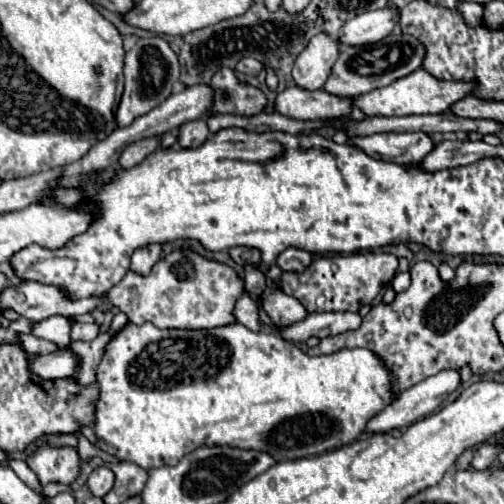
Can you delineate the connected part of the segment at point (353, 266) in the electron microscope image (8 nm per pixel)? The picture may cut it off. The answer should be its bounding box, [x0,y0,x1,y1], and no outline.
[280,251,398,312]

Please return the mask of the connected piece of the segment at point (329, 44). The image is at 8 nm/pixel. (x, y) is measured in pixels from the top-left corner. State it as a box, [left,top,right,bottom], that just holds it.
[292,32,340,90]

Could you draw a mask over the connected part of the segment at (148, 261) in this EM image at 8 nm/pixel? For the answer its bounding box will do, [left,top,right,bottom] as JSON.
[130,244,162,274]

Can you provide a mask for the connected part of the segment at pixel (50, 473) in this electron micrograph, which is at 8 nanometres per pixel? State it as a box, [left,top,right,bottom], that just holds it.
[26,444,80,486]

